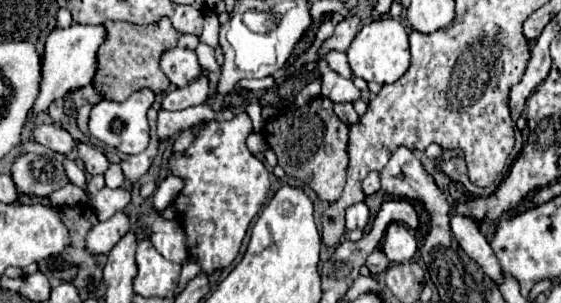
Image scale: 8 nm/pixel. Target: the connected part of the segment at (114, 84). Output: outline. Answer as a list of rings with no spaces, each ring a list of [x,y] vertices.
[[[160,18],[154,24],[138,26],[132,22],[106,22],[108,42],[98,50],[98,70],[94,78],[94,88],[104,100],[124,102],[130,94],[142,88],[150,88],[156,94],[164,94],[170,80],[160,68],[160,56],[174,48],[180,32],[172,26],[170,18]]]

